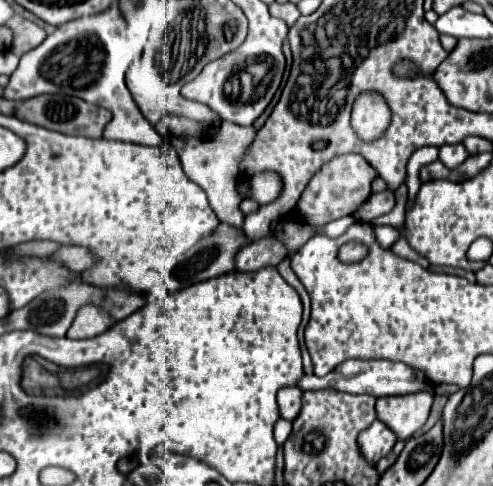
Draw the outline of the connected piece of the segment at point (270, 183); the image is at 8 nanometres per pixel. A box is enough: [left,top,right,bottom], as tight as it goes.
[251,172,283,202]

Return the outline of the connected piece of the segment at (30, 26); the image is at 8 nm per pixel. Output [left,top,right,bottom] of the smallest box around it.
[7,16,47,56]

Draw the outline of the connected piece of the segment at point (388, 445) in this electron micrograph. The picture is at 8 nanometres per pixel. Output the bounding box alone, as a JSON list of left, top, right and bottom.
[357,420,397,464]

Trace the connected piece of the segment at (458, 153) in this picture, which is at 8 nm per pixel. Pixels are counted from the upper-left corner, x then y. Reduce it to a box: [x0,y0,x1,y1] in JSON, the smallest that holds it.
[439,144,467,168]

